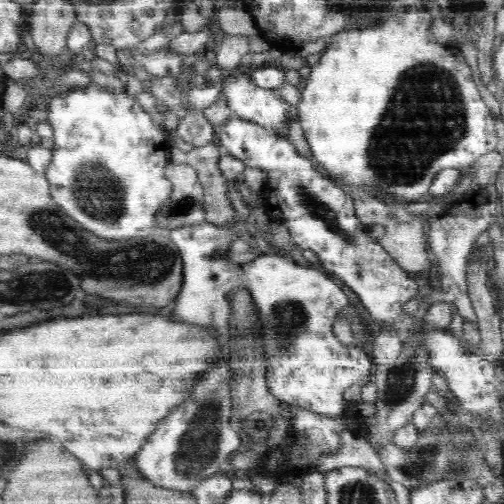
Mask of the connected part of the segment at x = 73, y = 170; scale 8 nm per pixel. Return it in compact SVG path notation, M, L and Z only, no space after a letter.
M91 84L88 87L82 89L75 89L74 91L68 91L62 94L54 94L49 101L48 108L48 121L53 128L54 147L52 151L52 162L50 166L45 170L47 181L49 182L49 189L52 198L58 203L58 206L70 216L72 220L75 220L82 228L100 236L100 238L106 238L106 240L130 240L130 238L136 238L136 236L148 236L152 232L158 230L158 223L156 223L156 212L165 206L166 200L170 198L172 192L172 182L164 175L168 164L170 164L171 155L174 153L174 149L170 146L169 131L165 128L162 129L154 123L152 116L145 112L138 101L136 96L128 96L127 92L110 92L110 90L104 90L100 86Z

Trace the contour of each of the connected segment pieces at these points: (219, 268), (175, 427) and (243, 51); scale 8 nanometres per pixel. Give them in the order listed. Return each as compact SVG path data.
M206 221L202 224L193 224L174 229L172 242L176 244L180 256L182 256L182 288L176 298L174 316L176 320L200 324L214 328L220 334L220 344L226 350L228 348L228 320L230 320L230 301L228 295L238 289L248 289L250 295L260 312L262 318L262 336L266 340L266 383L270 393L282 402L284 406L298 407L316 412L320 415L328 415L341 420L341 416L348 411L348 402L343 397L344 391L352 384L366 384L372 380L374 362L367 352L342 344L333 331L334 321L338 315L348 316L350 304L348 296L342 287L330 278L328 274L322 274L318 269L312 270L306 266L290 260L280 258L280 255L260 255L249 263L234 264L225 256L228 254L231 244L238 240L231 228L216 226Z
M228 362L208 370L188 396L188 406L178 406L162 419L133 456L135 468L158 488L188 492L202 480L222 472L228 455L237 452L243 435L231 426L230 366Z
M227 35L213 45L210 57L220 69L234 69L241 65L242 57L250 53L250 38Z

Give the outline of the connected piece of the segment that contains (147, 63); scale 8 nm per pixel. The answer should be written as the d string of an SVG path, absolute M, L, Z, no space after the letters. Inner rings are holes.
M162 49L148 55L134 51L133 55L132 67L141 66L153 77L175 77L182 66L184 67L185 56L169 49Z

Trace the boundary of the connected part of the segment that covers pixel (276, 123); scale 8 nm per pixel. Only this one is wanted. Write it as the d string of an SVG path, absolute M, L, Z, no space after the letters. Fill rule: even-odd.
M246 74L230 75L218 86L234 116L285 134L287 123L290 122L290 104L283 100L277 90L258 87Z

